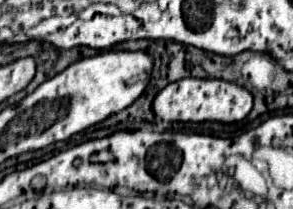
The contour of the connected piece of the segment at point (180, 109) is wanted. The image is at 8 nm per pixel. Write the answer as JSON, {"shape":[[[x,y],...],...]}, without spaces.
{"shape":[[[183,78],[179,82],[167,84],[151,104],[151,110],[165,124],[171,122],[241,122],[253,108],[253,96],[247,88],[229,84],[223,80],[201,80],[201,78]]]}

